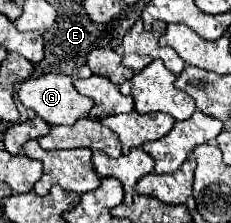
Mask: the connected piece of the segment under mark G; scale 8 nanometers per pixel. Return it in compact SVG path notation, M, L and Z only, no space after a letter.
M41 75L37 79L27 79L25 83L21 83L19 93L17 93L19 101L35 111L41 119L45 119L51 127L53 125L75 125L79 119L85 119L93 107L93 101L87 99L85 95L79 95L73 87L73 79L67 75Z

